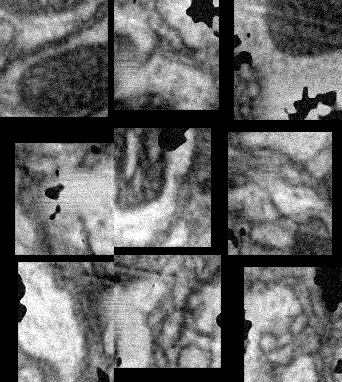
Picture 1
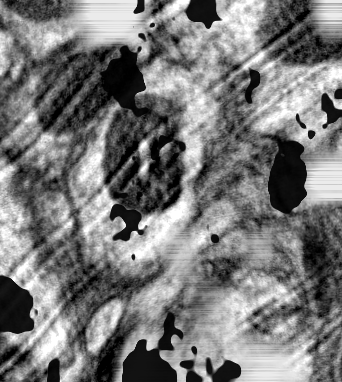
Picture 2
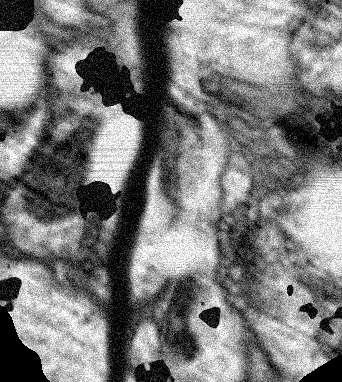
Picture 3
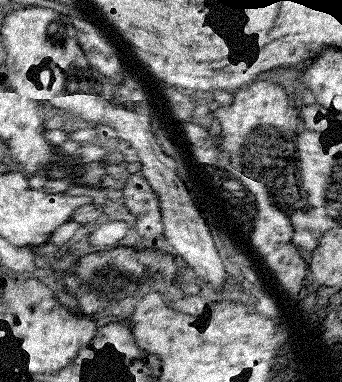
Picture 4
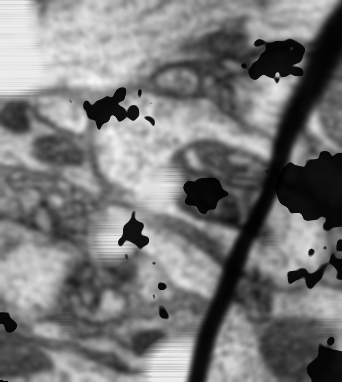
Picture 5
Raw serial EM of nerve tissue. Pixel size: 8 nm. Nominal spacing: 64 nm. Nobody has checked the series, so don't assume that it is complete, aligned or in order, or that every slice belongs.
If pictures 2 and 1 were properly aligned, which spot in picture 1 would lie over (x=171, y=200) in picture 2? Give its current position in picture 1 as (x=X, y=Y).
(x=155, y=197)

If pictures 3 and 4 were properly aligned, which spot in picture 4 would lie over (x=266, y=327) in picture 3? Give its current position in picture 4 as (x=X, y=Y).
(x=30, y=110)

